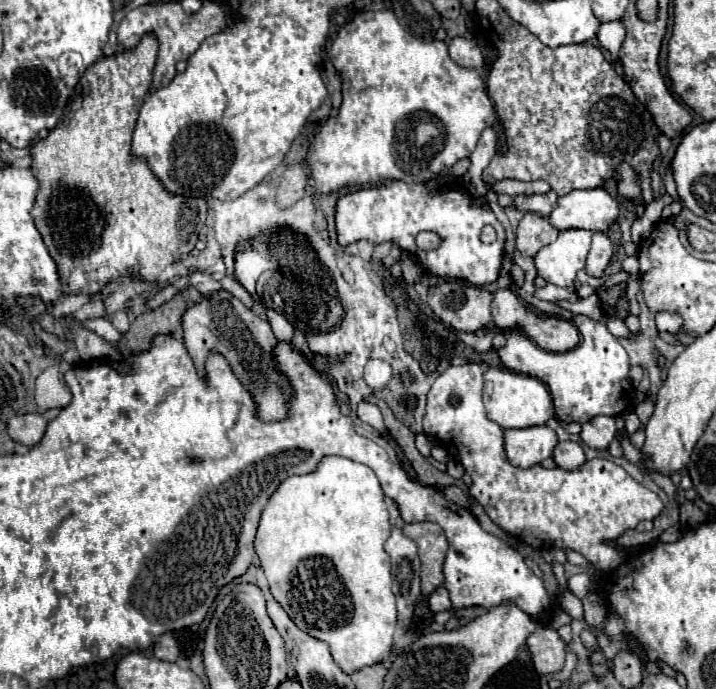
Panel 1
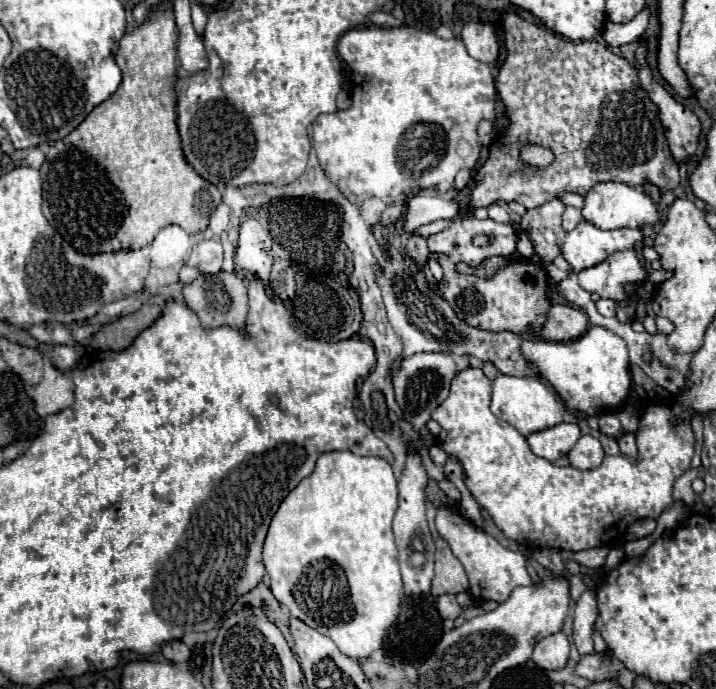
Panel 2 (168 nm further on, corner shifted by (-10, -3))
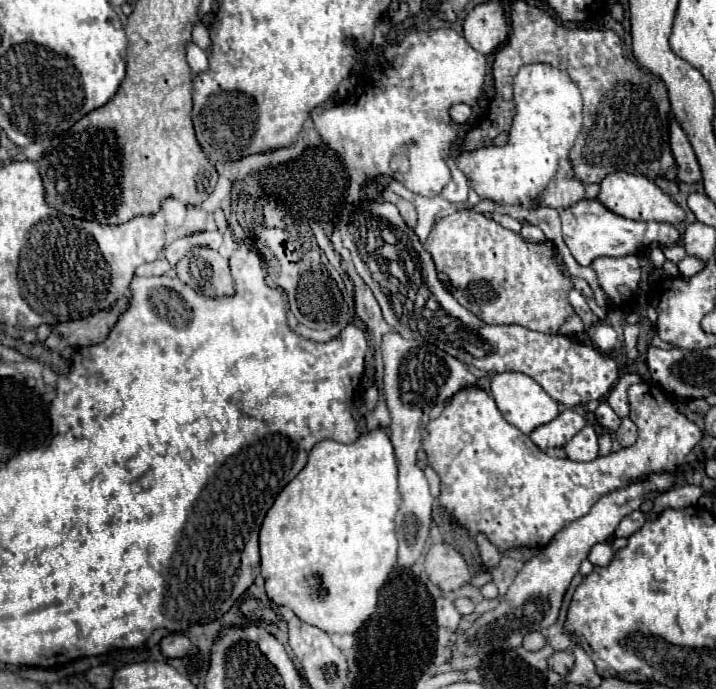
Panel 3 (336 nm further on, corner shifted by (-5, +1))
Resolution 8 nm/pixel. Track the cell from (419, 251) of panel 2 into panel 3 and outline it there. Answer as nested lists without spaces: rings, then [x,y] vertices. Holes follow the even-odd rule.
[[[385,190],[385,192],[383,192],[383,198],[389,200],[389,202],[393,202],[393,204],[399,208],[399,212],[401,212],[405,224],[407,224],[411,230],[415,230],[415,226],[417,226],[417,210],[415,210],[415,206],[413,206],[411,202],[399,198],[399,196],[393,194],[391,190]]]

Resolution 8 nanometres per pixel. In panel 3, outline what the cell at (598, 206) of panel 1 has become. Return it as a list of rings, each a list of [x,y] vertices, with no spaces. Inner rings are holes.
[[[615,172],[605,176],[605,180],[599,184],[597,200],[605,204],[611,212],[617,212],[617,216],[625,216],[627,220],[643,220],[643,222],[667,222],[667,224],[679,224],[685,220],[685,212],[667,196],[663,194],[649,178],[629,174],[629,172]]]

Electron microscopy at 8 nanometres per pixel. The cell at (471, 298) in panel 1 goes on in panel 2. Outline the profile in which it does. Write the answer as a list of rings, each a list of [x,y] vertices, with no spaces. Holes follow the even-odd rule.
[[[430,254],[444,270],[444,278],[438,284],[444,300],[466,320],[470,326],[498,332],[510,330],[518,334],[534,334],[544,328],[544,322],[550,312],[548,298],[548,272],[542,264],[532,260],[508,260],[506,266],[490,278],[480,278],[474,274],[462,274],[456,270],[456,264],[448,260],[446,254]]]

